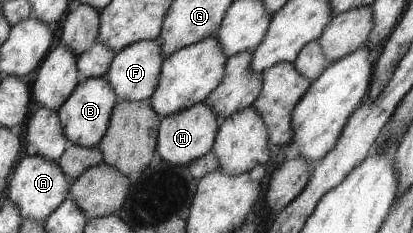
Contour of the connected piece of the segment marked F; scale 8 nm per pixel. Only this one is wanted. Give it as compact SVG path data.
M160 39L142 40L118 52L114 57L114 61L112 61L110 71L106 74L118 102L149 100L160 85L160 73L162 73L163 63L164 49L162 49Z

